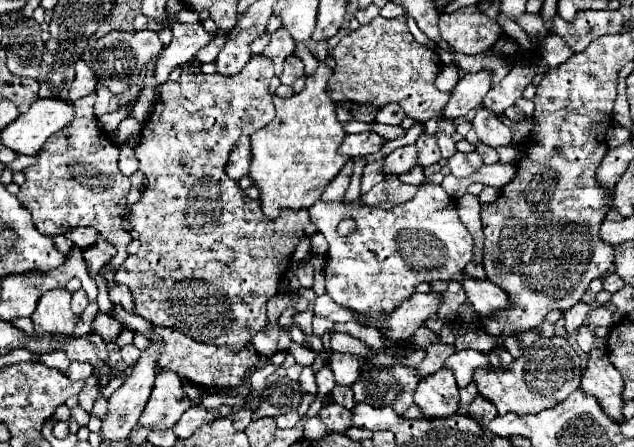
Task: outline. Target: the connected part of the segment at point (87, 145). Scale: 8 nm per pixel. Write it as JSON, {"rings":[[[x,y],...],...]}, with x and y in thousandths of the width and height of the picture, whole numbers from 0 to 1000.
{"rings":[[[134,215],[115,233],[118,268],[77,304],[58,345],[58,362],[36,380],[39,407],[33,412],[27,447],[49,474],[55,510],[71,528],[99,528],[121,506],[156,515],[162,532],[188,559],[188,568],[172,586],[172,595],[188,600],[203,573],[200,546],[210,537],[207,523],[191,510],[207,403],[185,376],[188,331],[178,322],[172,300],[153,282],[147,233],[150,215]]]}

